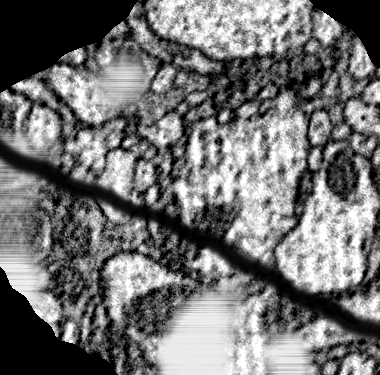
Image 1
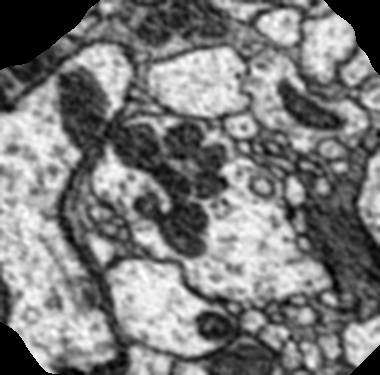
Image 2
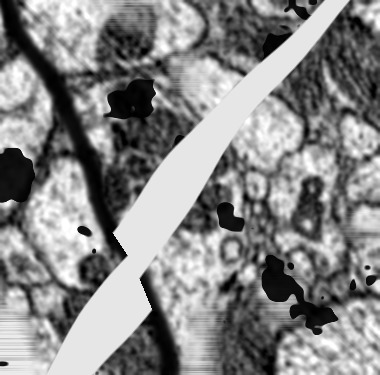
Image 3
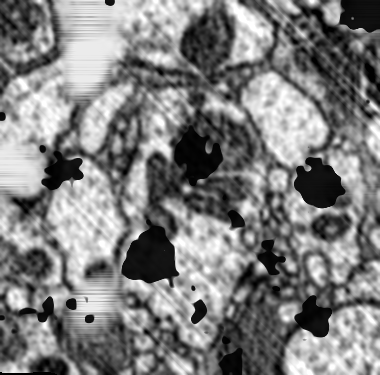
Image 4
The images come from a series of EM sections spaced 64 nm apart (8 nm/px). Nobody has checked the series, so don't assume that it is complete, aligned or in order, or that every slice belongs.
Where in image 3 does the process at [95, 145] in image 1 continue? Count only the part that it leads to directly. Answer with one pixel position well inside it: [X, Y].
[302, 195]

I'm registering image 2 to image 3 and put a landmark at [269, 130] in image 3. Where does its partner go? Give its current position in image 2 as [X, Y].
[212, 77]

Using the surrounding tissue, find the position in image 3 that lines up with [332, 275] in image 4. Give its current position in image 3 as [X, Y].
[318, 267]

